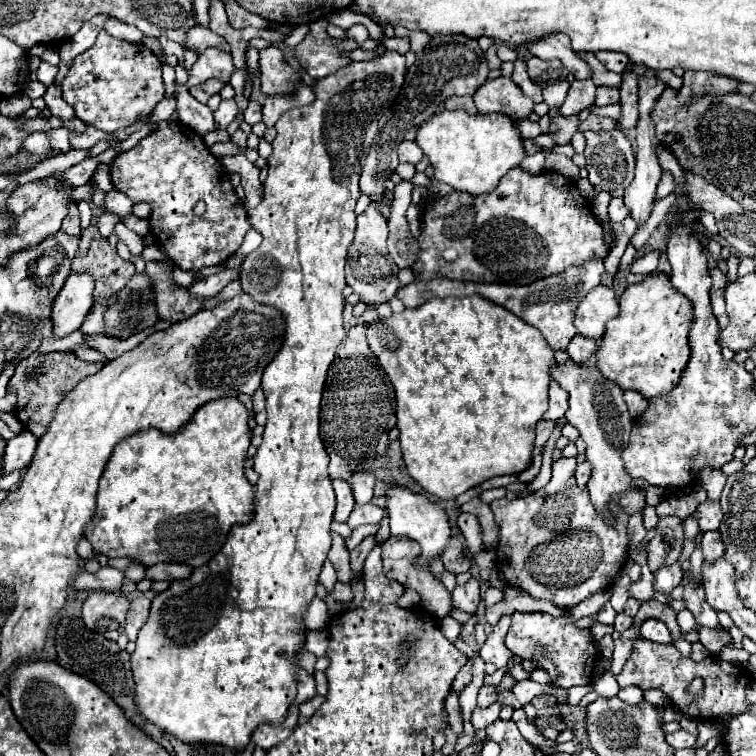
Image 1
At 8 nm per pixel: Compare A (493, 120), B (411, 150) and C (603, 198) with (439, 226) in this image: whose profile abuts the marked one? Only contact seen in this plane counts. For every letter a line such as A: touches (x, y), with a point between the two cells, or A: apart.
A: touches (489, 191)
B: apart
C: touches (593, 211)

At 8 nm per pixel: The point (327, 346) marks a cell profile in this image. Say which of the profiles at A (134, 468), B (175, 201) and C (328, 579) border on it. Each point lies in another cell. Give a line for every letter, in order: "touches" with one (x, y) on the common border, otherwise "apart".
A: touches (230, 530)
B: touches (247, 217)
C: touches (320, 570)

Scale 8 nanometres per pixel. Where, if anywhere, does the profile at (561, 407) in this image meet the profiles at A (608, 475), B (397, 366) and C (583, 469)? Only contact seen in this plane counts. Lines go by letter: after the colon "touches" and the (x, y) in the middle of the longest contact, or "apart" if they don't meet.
A: touches (567, 394)
B: touches (547, 399)
C: apart

